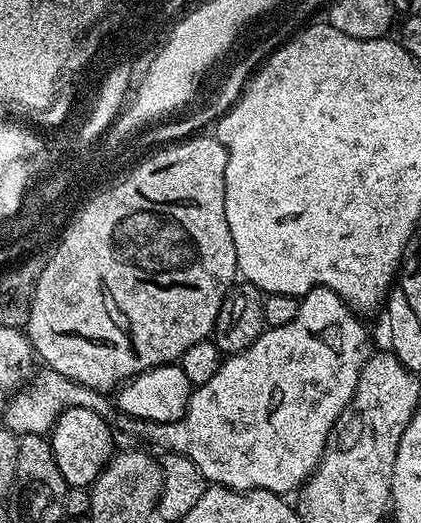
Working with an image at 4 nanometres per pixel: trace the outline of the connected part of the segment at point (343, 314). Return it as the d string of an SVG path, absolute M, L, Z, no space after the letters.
M314 288L309 290L307 295L299 300L299 309L296 316L285 322L285 326L277 326L276 328L267 328L253 342L253 346L249 346L245 352L236 352L228 355L223 361L223 365L217 370L217 374L213 374L213 378L209 378L209 382L198 385L192 391L189 398L189 406L185 410L185 414L177 422L149 422L141 418L133 418L132 416L118 415L116 427L124 430L131 436L140 436L143 440L148 440L151 444L163 448L164 453L175 452L178 456L189 458L189 462L193 462L193 466L197 466L197 470L201 470L201 474L211 484L220 484L223 488L232 488L238 492L252 492L253 490L265 490L266 492L277 492L280 494L294 493L302 488L304 481L314 472L319 464L319 459L323 456L323 451L327 445L327 440L331 437L331 427L337 422L337 418L343 413L349 405L353 394L359 385L361 378L361 370L365 366L365 362L373 354L371 348L371 340L367 337L367 328L359 320L354 308L350 308L344 302L343 297L338 296L333 290L328 288Z

